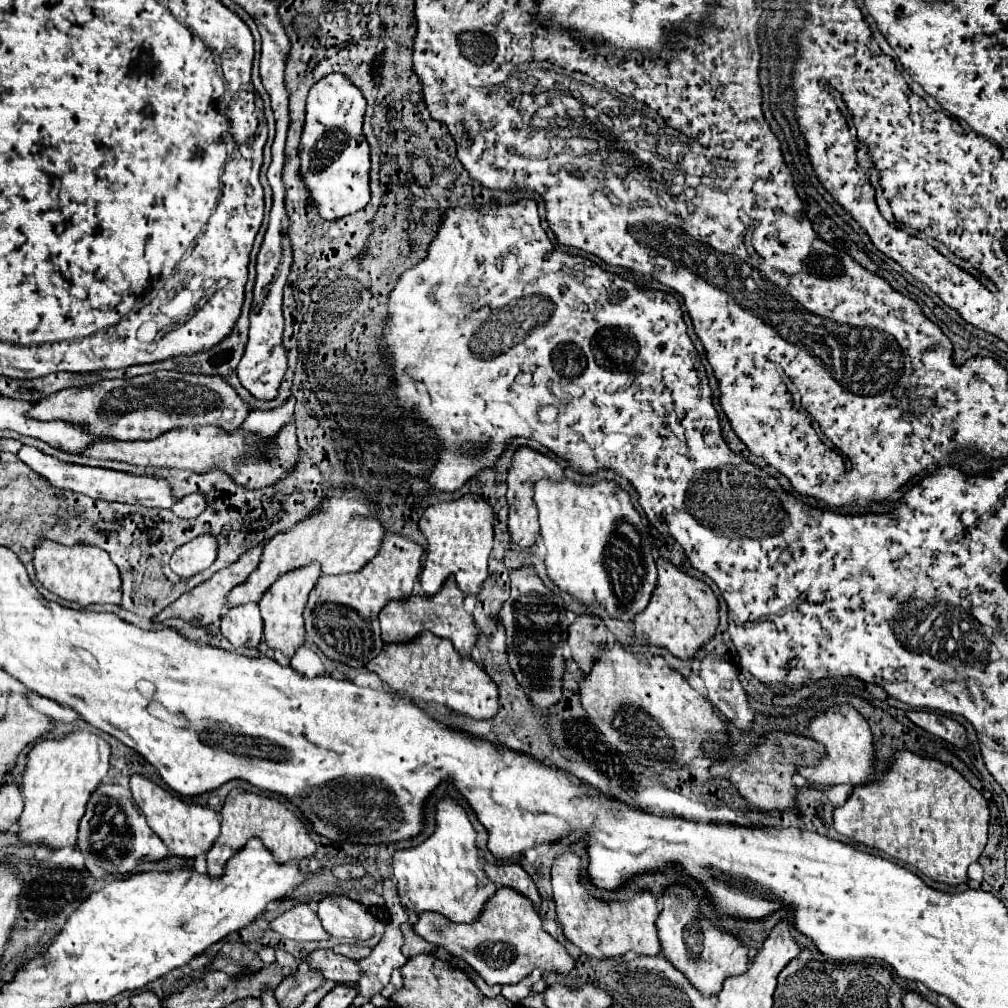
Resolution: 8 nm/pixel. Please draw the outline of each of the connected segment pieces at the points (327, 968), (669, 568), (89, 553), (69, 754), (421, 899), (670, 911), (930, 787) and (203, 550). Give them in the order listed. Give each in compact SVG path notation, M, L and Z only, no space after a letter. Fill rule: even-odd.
M315 950L315 952L307 954L305 960L313 970L321 972L321 976L327 980L355 982L361 976L355 960L339 956L333 950Z
M667 560L657 562L659 578L653 590L649 606L637 614L635 618L635 638L645 646L661 646L667 648L679 660L691 660L699 652L703 644L707 644L719 626L719 602L713 590L697 580L681 572Z
M41 540L41 546L35 550L33 558L37 580L47 588L49 592L57 594L63 600L77 602L79 606L89 604L121 604L121 578L117 566L111 562L109 554L101 548L93 546L73 546L67 548L57 542Z
M75 732L61 740L43 740L33 746L23 774L25 810L19 818L17 836L25 844L45 844L51 850L77 846L79 820L95 788L109 770L109 744L91 732Z
M443 798L435 806L435 816L437 816L437 830L431 838L427 838L417 848L395 852L393 870L395 870L395 880L397 880L397 892L399 892L403 908L413 914L437 912L451 922L471 924L475 922L475 916L483 912L487 900L495 894L497 888L493 886L493 882L489 882L489 878L485 878L485 872L479 868L481 862L477 858L477 848L475 848L475 830L469 832L469 828L463 824L463 822L469 822L465 810L455 800Z
M671 886L663 894L663 910L655 922L661 940L661 954L677 966L677 970L689 980L689 984L703 996L717 996L723 980L739 976L747 970L747 948L735 936L715 928L707 918L701 918L701 898L693 896L685 886Z
M897 752L889 772L881 774L879 782L855 788L847 802L835 808L833 820L839 834L845 834L855 842L877 848L895 860L915 866L935 882L957 886L967 882L969 864L977 862L987 844L989 808L985 798L951 766L931 758L921 758L911 752Z
M199 536L189 544L175 550L169 566L181 578L191 578L193 574L209 568L217 558L217 542L211 536Z

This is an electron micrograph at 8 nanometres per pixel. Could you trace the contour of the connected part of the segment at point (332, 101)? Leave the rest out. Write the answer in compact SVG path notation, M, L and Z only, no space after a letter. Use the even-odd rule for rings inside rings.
M345 74L321 78L307 96L307 118L299 146L301 180L311 192L321 218L337 220L353 214L369 202L371 148L363 134L367 102L361 90Z

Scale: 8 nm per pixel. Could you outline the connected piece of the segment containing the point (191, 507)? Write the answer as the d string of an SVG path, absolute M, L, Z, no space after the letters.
M189 494L173 504L173 514L179 518L197 518L205 510L205 496L203 494Z

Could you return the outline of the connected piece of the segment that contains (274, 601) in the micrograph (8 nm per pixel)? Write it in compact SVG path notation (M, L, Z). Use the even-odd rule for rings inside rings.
M305 566L301 570L293 570L293 574L283 574L275 582L275 586L269 588L269 594L265 594L265 598L259 602L259 610L265 624L263 642L273 650L281 650L287 658L291 658L305 642L303 610L309 598L309 590L313 590L319 576L321 576L321 570L317 570L317 566Z

